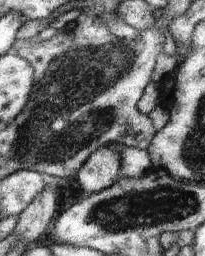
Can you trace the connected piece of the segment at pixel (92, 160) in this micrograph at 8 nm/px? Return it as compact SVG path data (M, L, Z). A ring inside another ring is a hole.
M115 144L105 145L93 153L74 176L82 187L83 197L91 196L93 193L101 192L113 186L114 182L117 182L122 177L121 156L119 150L115 148Z

